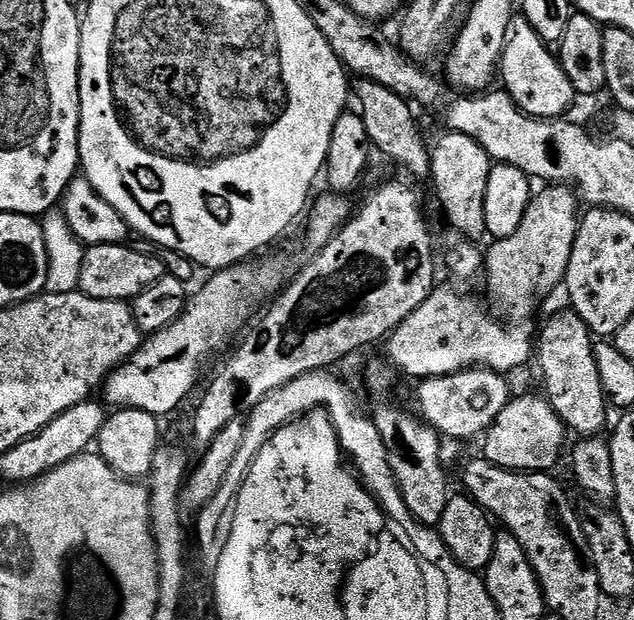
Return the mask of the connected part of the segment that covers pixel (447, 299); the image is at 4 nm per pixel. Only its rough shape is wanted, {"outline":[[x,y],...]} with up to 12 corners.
{"outline":[[533,198],[487,248],[504,313],[437,286],[387,336],[415,381],[534,355],[532,318],[564,282],[582,203]]}

